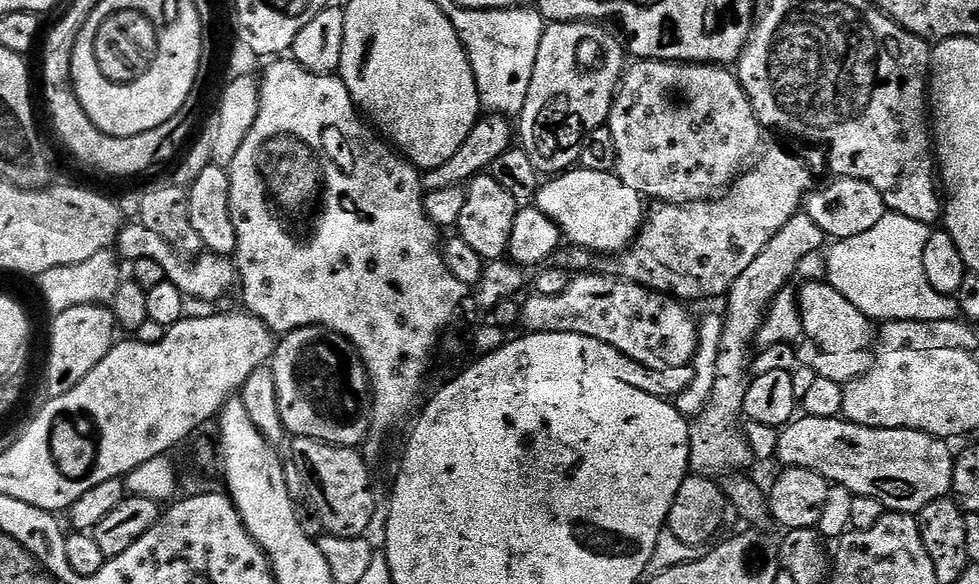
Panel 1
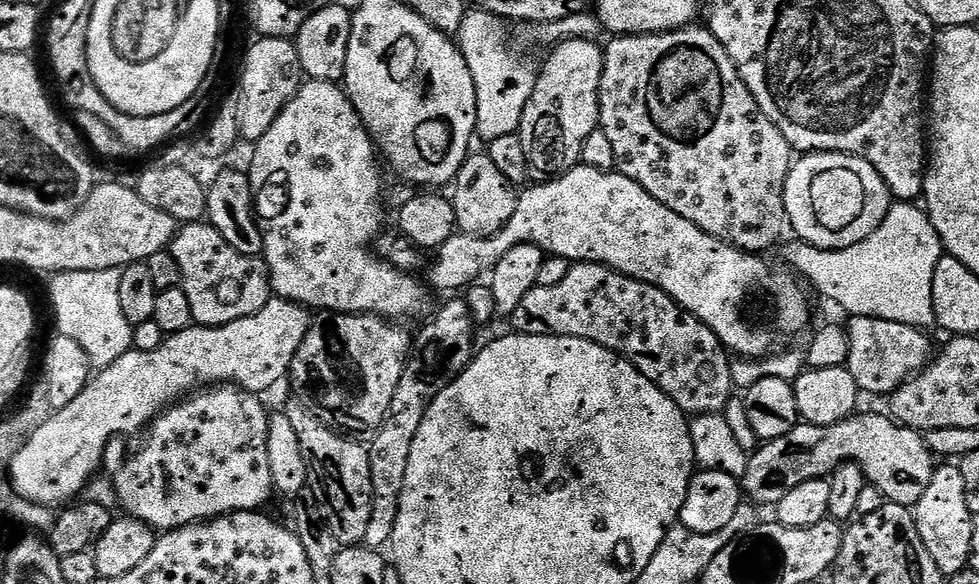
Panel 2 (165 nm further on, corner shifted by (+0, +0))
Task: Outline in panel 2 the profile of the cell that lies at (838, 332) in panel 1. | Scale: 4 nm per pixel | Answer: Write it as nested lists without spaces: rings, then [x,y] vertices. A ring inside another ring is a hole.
[[[869,316],[851,317],[847,325],[849,354],[846,367],[861,393],[890,396],[931,361],[933,352],[928,334],[921,329],[871,319]]]

